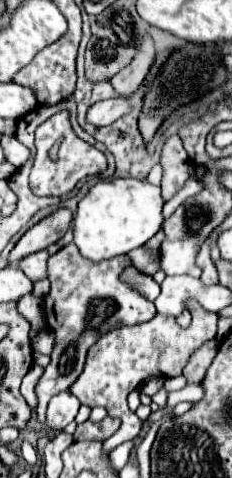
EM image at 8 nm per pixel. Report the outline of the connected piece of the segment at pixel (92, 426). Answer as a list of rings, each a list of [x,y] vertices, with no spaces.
[[[106,416],[100,422],[86,420],[84,424],[78,424],[78,428],[74,432],[74,438],[76,440],[98,440],[98,442],[104,442],[118,428],[120,428],[120,420],[112,418],[112,416]]]

